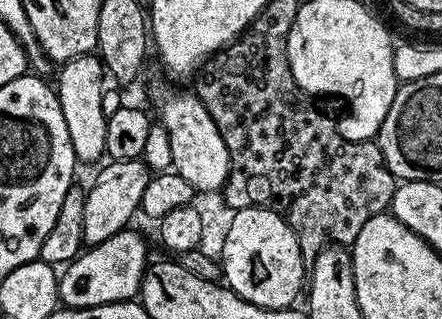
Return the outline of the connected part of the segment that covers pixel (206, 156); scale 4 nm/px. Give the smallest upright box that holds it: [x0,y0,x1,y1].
[156,88,228,193]

